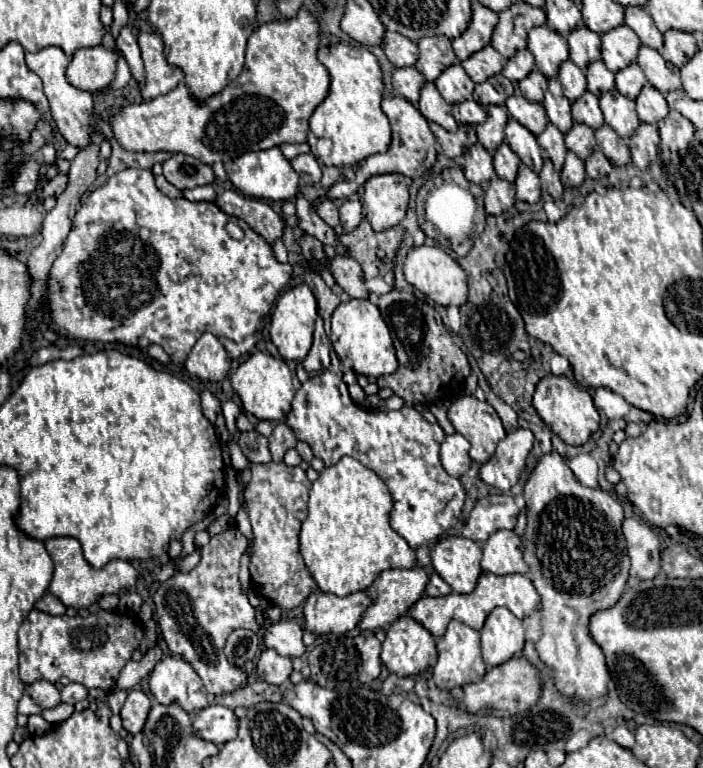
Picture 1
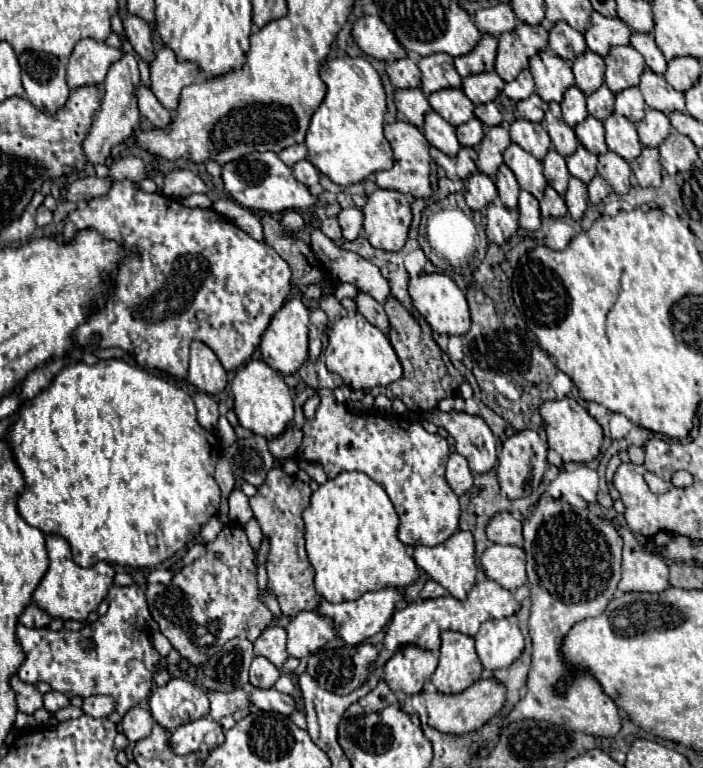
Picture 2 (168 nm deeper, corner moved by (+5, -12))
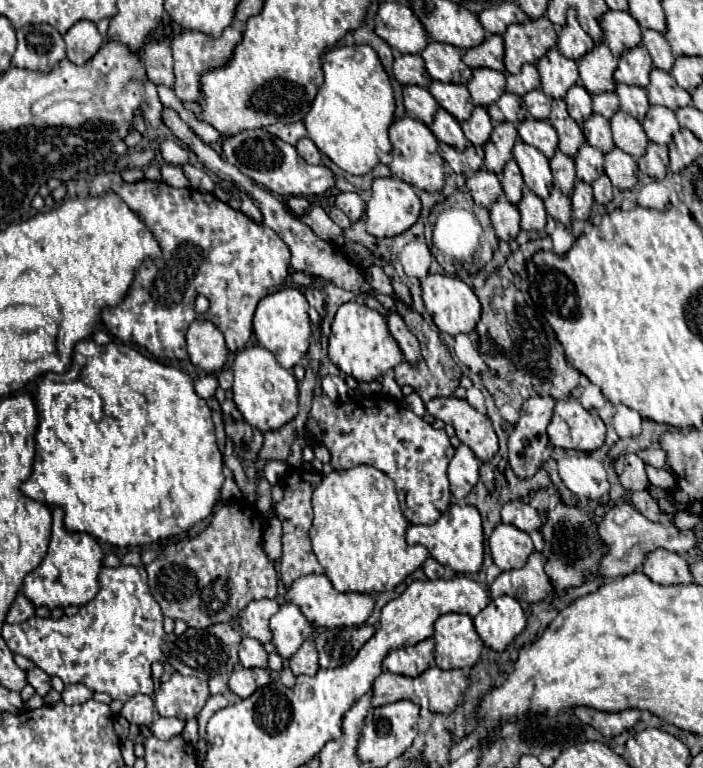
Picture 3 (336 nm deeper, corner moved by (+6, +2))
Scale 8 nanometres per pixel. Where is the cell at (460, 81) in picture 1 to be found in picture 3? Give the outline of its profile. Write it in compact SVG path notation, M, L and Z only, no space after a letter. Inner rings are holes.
M430 82L430 94L436 102L448 110L456 120L466 120L474 108L470 92L464 84L444 84L444 82Z

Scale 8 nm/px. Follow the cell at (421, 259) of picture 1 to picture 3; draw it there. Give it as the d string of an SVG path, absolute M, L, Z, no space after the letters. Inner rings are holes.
M428 274L426 280L420 282L422 288L422 300L424 306L428 310L428 314L432 316L434 324L446 332L446 334L458 334L464 332L468 334L476 322L480 320L480 302L476 298L476 294L472 292L472 288L468 288L458 276L450 276L450 274Z

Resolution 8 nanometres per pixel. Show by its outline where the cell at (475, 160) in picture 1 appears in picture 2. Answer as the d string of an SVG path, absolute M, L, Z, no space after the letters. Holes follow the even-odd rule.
M475 172L467 178L467 186L465 186L465 200L467 200L467 206L471 210L485 210L495 198L497 198L497 188L495 188L495 182L481 174L481 172Z

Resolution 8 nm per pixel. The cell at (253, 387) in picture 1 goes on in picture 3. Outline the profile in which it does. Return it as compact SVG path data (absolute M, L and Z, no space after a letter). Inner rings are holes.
M248 346L236 354L234 366L234 404L248 424L268 432L290 422L298 414L298 386L290 370L282 368L274 354L262 346Z

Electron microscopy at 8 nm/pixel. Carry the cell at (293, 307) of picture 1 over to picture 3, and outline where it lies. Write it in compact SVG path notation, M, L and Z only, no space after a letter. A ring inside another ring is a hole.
M284 288L280 292L268 294L260 300L253 318L253 331L256 340L274 352L276 360L282 368L294 368L302 356L308 352L308 338L310 338L310 318L308 318L308 302L298 288Z

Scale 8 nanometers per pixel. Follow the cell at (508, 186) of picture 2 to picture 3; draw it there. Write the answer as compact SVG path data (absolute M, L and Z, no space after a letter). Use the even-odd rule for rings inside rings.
M514 160L506 162L506 166L502 170L502 176L500 176L500 182L502 182L502 188L504 188L504 194L506 194L508 202L518 204L518 200L522 198L524 180L522 180L520 168L518 168L518 164Z

